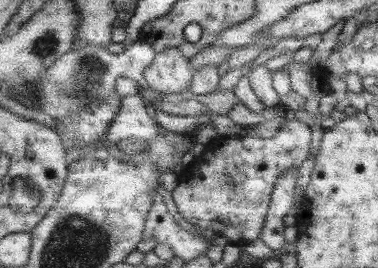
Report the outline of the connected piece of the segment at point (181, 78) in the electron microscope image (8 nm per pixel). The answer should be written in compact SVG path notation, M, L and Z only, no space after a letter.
M171 48L156 54L153 65L146 71L145 80L153 91L179 94L191 88L194 74L187 56L179 49Z

